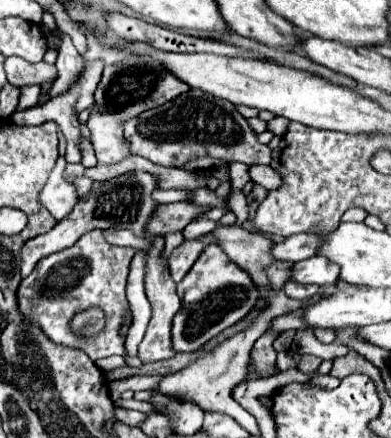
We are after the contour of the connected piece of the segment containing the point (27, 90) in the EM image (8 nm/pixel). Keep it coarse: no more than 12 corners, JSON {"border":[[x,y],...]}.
{"border":[[27,85],[20,89],[16,111],[36,106],[40,85]]}

